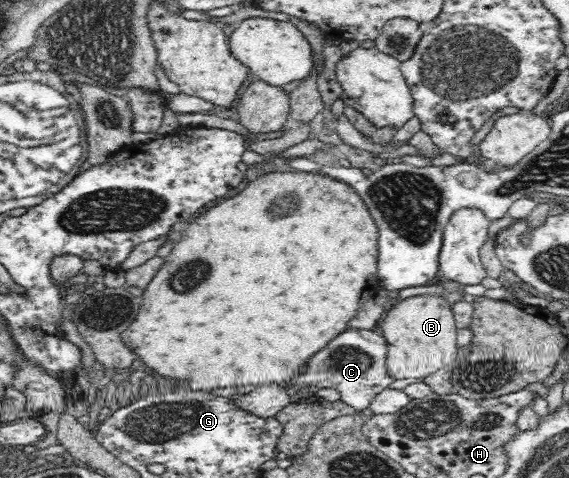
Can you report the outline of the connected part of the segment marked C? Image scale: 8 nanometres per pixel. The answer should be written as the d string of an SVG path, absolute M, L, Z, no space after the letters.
M347 329L336 339L333 339L320 353L309 359L305 373L301 379L290 382L294 389L305 385L318 387L333 387L340 393L340 400L353 407L355 411L368 413L371 402L381 391L393 382L386 377L384 363L386 360L387 346L377 329Z

